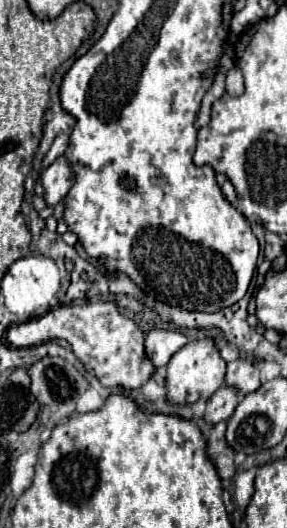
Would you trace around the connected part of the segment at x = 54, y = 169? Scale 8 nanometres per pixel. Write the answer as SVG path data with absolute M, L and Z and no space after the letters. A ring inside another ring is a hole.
M64 155L42 171L40 181L44 187L46 205L50 207L58 205L68 193L68 189L72 187L72 171L68 171L68 163L64 163Z

